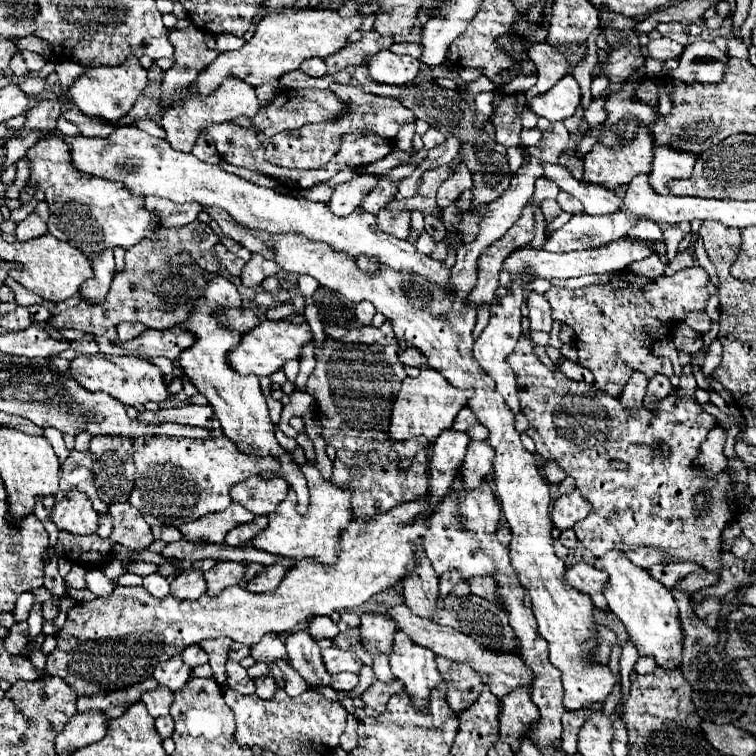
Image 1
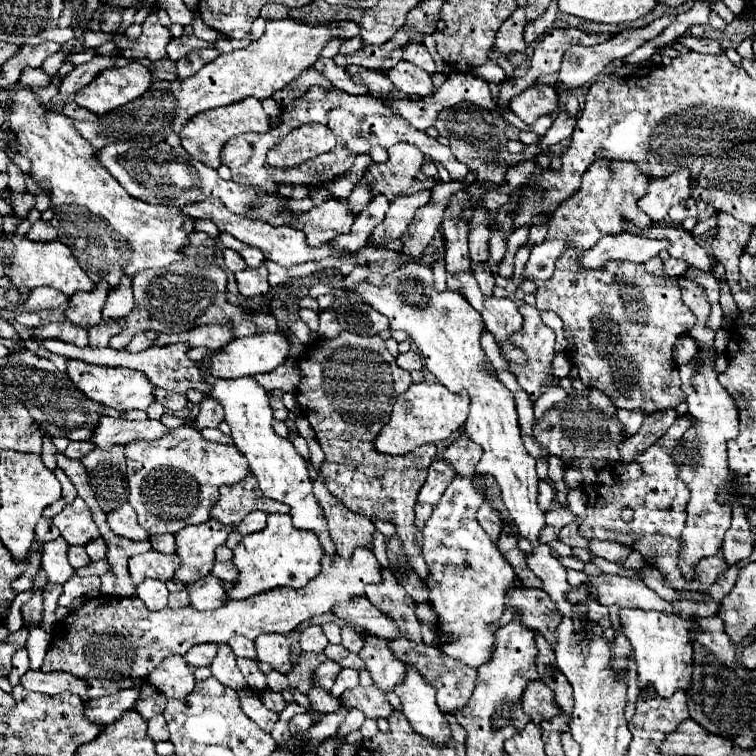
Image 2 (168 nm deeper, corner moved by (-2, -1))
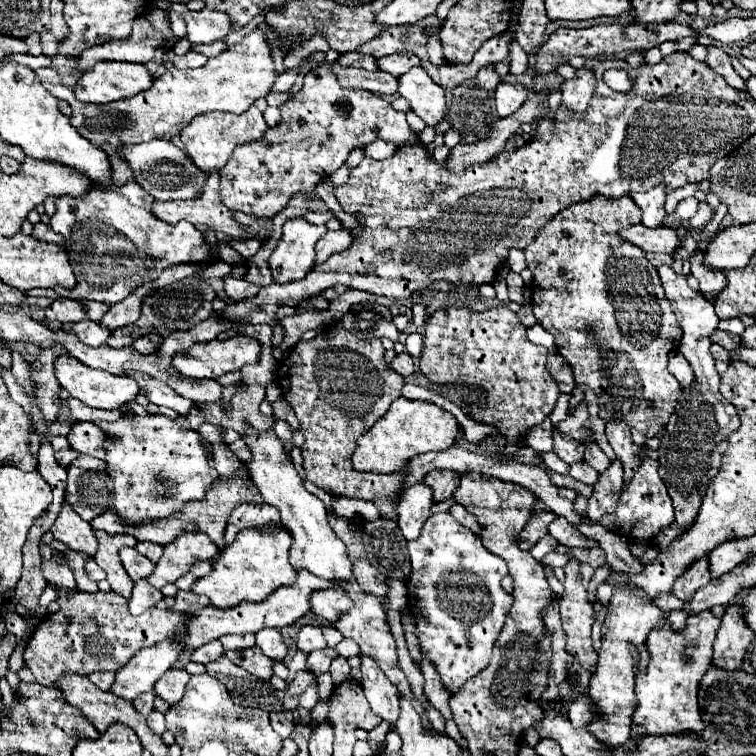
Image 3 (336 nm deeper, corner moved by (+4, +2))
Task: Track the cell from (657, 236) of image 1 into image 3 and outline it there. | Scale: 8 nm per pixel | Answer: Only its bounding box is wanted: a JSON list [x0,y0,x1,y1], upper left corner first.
[690,250,726,298]

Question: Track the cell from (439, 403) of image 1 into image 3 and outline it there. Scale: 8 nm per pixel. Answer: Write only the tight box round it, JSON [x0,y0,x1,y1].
[352,398,458,474]

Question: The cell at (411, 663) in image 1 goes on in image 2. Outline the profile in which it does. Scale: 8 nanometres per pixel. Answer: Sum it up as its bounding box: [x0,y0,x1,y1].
[394,665,450,745]

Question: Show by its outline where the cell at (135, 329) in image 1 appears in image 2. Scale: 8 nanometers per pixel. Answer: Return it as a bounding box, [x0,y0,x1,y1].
[126,331,156,353]

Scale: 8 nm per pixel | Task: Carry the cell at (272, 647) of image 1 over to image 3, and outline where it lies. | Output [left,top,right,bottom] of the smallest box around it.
[256,628,288,660]

